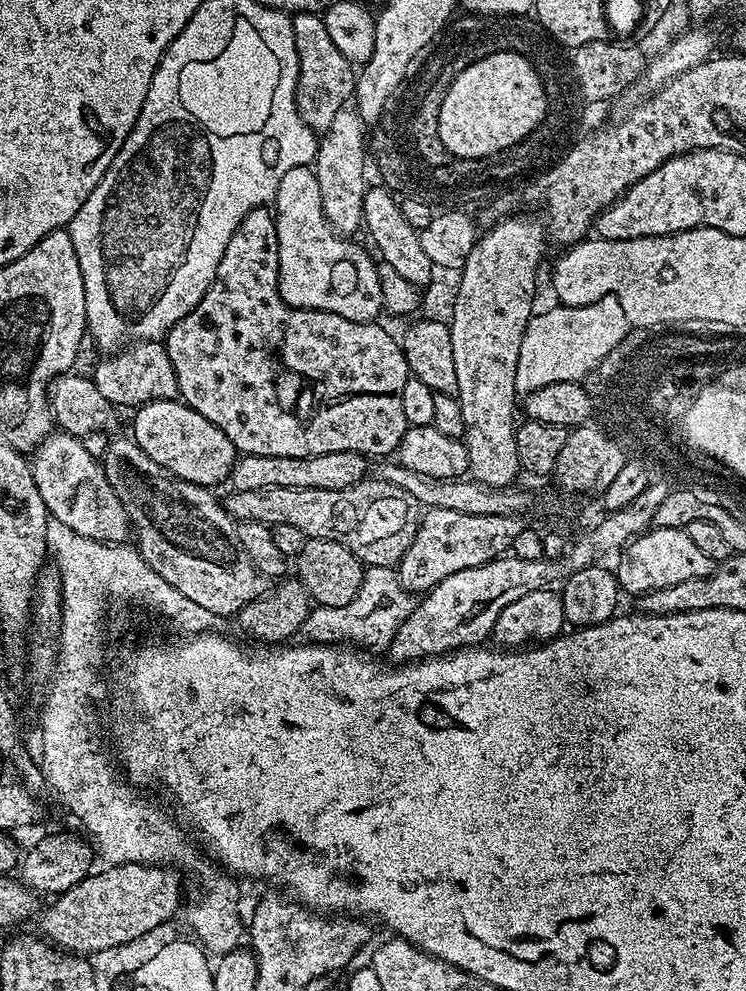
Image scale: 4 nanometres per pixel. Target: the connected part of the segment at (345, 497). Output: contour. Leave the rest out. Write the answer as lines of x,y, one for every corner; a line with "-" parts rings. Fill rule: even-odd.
365,478
354,486
346,486
346,490
314,490
302,486
266,486
262,490
232,490
222,503
229,516
239,522
262,522
269,528
274,526
295,526
302,530
307,539
326,538
330,542
338,542
346,546
346,550
360,559
361,564
373,568
386,566
391,568
399,565
406,550
410,550
410,542
418,534
422,505
414,494
406,494
398,486
379,478

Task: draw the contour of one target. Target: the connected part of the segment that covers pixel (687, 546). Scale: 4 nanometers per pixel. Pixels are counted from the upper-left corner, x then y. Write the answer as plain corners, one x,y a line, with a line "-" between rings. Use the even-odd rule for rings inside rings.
652,528
627,545
618,559
620,561
614,564
616,580
625,593
635,594
658,590
662,586
678,586
678,582
686,582
686,578
709,576
714,567
714,562
698,550
683,528

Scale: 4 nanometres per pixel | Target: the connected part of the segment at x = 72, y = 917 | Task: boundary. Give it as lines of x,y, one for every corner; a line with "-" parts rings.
114,864
103,870
93,871
70,890
59,893
53,899
56,901
39,913
35,931
43,939
65,952
91,954
131,942
156,926
168,924
171,916
181,911
181,873
177,869
158,864

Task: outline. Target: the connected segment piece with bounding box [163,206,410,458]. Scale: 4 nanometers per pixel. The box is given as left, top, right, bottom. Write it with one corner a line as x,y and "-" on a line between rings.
261,206
250,210
250,214
246,214
246,218
242,218
238,230
234,230
234,238
230,238
230,242
226,246
226,254
222,254
222,262
218,262
214,282
206,290
202,302
198,302
198,306
194,306
194,310
190,310
190,314
186,314
186,318
179,320
168,331
168,335
163,341
164,349
170,354
174,374
178,378
179,399
183,403
189,404
198,414
202,414
202,418
214,422
214,426
218,426
218,430
222,430
226,434
226,438
230,438
230,442
240,454
302,458
327,452
360,452
369,458
391,457
388,455
391,452
393,455
399,449
402,438
409,427
406,422
406,413
402,410
402,386
406,386
410,373
401,341
397,337
395,340
380,325
380,322
354,322
333,312
292,309
280,297
279,277
276,217
267,207

